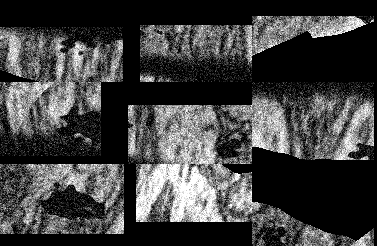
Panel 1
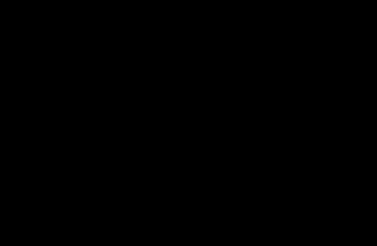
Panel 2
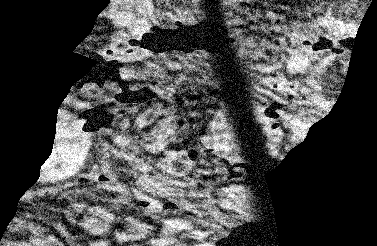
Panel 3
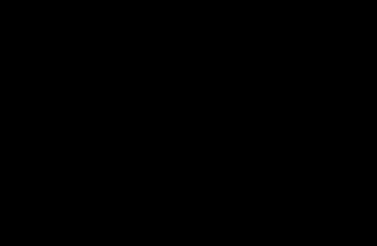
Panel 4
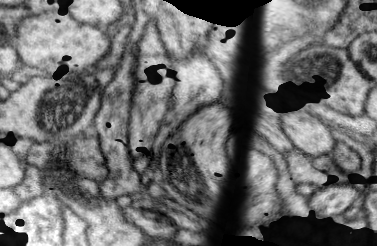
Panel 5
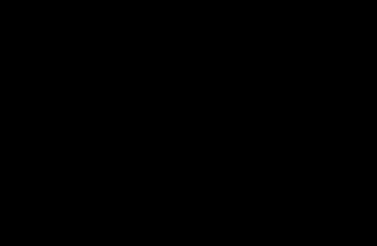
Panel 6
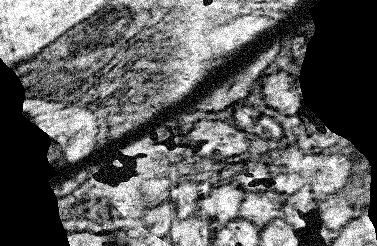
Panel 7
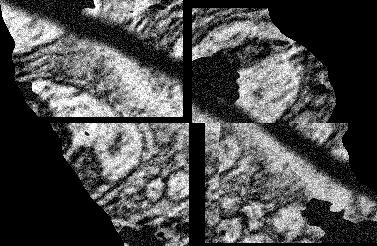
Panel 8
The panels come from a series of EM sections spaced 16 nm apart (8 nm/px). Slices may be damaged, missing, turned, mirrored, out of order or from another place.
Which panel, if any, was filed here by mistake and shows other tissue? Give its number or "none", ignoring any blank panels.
5

